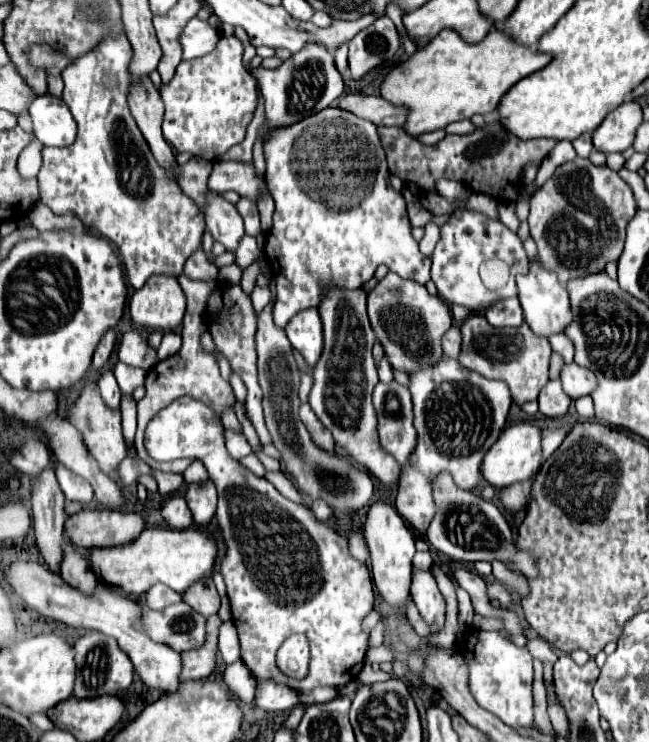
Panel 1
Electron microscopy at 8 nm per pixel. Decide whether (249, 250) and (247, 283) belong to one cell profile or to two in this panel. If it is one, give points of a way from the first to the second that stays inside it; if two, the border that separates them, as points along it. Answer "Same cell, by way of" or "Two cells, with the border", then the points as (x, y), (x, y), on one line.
Two cells, with the border (243, 270), (249, 267), (249, 265), (252, 265), (258, 258), (263, 258)

